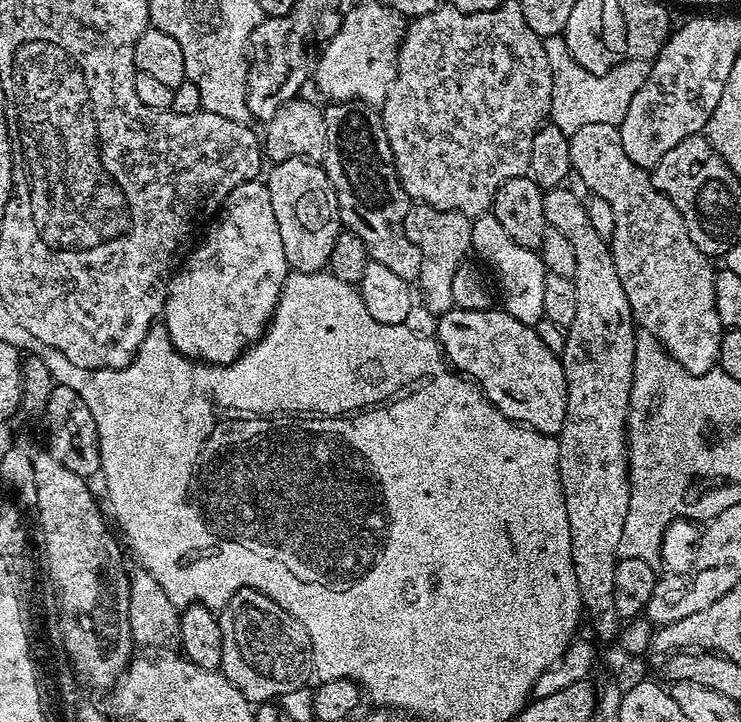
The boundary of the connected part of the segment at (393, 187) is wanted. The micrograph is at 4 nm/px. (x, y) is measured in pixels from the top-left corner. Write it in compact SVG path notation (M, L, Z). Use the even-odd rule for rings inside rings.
M338 100L323 109L326 122L326 150L322 167L330 178L338 198L341 225L358 234L366 242L368 259L382 262L398 278L409 282L420 279L422 254L406 238L403 223L410 207L410 197L400 185L392 164L390 142L386 138L384 120L373 105L360 100Z

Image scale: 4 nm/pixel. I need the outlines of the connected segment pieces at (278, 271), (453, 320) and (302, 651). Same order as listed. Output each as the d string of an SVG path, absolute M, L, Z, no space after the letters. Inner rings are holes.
M263 179L247 180L230 190L216 222L212 233L183 257L178 271L168 281L162 326L183 356L206 364L229 364L264 335L280 303L290 269L286 250L282 250L282 234L278 234L278 218L274 218L274 205L270 203L270 190Z
M493 306L486 310L451 307L439 317L435 339L455 371L480 387L481 392L513 424L524 424L544 436L559 437L566 418L566 374L559 355L542 342L530 324L518 322Z
M241 588L240 591L236 592L224 603L223 608L219 609L218 619L220 629L222 630L222 662L220 663L220 668L226 679L253 705L259 706L266 700L277 700L282 694L290 694L294 690L305 687L309 683L308 679L313 679L314 669L312 666L312 639L310 638L310 634L306 634L302 622L298 622L289 612L282 610L282 606L278 606L266 594L255 592L253 588Z

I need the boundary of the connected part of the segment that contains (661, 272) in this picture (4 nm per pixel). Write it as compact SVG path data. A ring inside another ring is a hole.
M590 122L581 126L570 136L570 158L573 173L589 189L591 195L600 196L614 210L614 234L610 241L614 266L618 270L618 278L622 282L622 290L626 290L626 298L630 302L630 310L639 327L649 332L652 337L672 355L690 374L701 376L717 367L720 359L720 343L725 328L718 318L714 286L717 269L712 268L713 261L690 238L684 225L682 214L652 185L651 175L640 168L626 156L622 148L622 138L617 125L606 122Z

